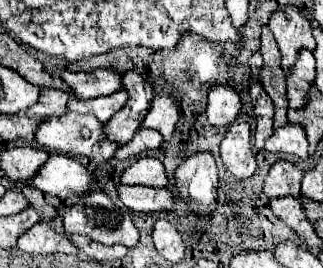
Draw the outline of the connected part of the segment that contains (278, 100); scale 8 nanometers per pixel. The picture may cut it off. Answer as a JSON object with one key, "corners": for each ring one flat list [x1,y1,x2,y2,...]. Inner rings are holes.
{"corners":[[268,27,262,29,260,37,260,53,264,57,264,65,260,69,260,83,266,89,266,93,272,97,274,103,274,127,282,127,286,119,286,109,288,109,288,97,286,97,286,79,284,71,280,65,280,51,278,45,270,33]]}

